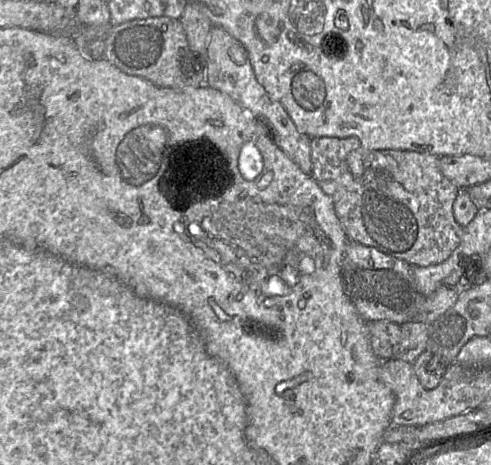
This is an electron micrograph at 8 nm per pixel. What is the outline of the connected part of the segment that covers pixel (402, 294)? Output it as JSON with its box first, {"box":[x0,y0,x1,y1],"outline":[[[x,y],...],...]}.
{"box":[341,241,426,325],"outline":[[[348,241],[346,245],[341,263],[341,276],[345,293],[365,321],[387,320],[398,325],[415,321],[415,315],[421,309],[426,298],[415,287],[412,266],[409,263],[385,254],[375,247],[355,241]]]}

